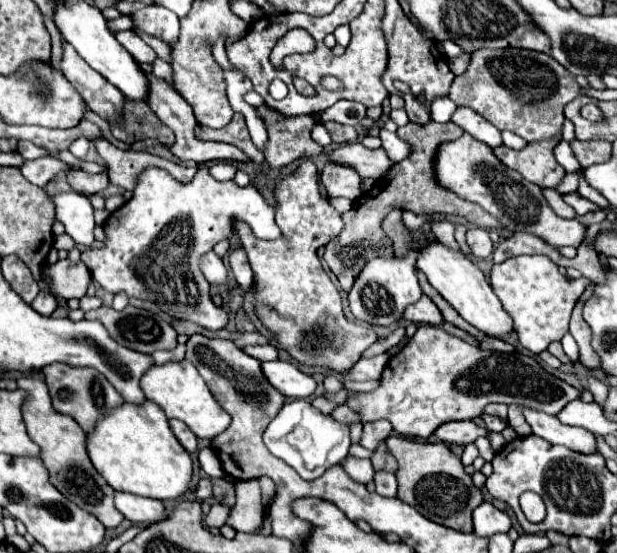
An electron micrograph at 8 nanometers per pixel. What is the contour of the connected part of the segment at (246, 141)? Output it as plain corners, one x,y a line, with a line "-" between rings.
235,113
233,121
223,129
211,129
211,127
197,125
195,127
195,137
201,139
201,141
227,141
227,143
233,143
243,153
247,153
253,159
253,163
263,163
265,161
263,153
251,141
247,125
245,125
245,117
241,113

